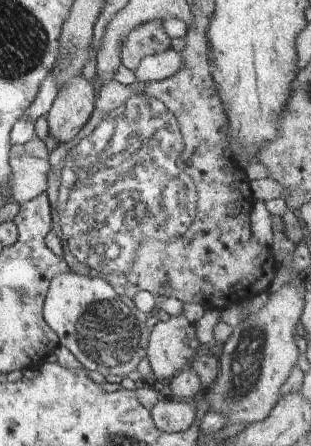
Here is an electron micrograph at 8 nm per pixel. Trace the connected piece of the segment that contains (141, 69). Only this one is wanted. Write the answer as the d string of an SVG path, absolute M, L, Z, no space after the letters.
M168 48L161 53L145 56L134 72L137 82L151 83L152 81L166 80L184 67L185 61L182 53Z

